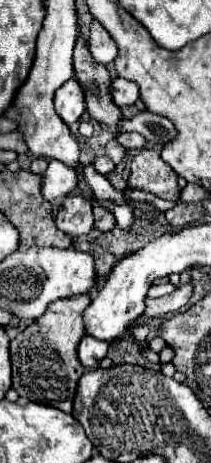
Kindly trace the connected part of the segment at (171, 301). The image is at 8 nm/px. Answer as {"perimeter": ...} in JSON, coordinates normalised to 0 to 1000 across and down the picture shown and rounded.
{"perimeter":[[[858,613],[820,635],[773,639],[773,644],[697,644],[687,648],[687,674],[668,687],[735,687],[735,683],[782,683],[782,678],[829,678],[848,674],[886,648],[905,644],[905,613]]]}

